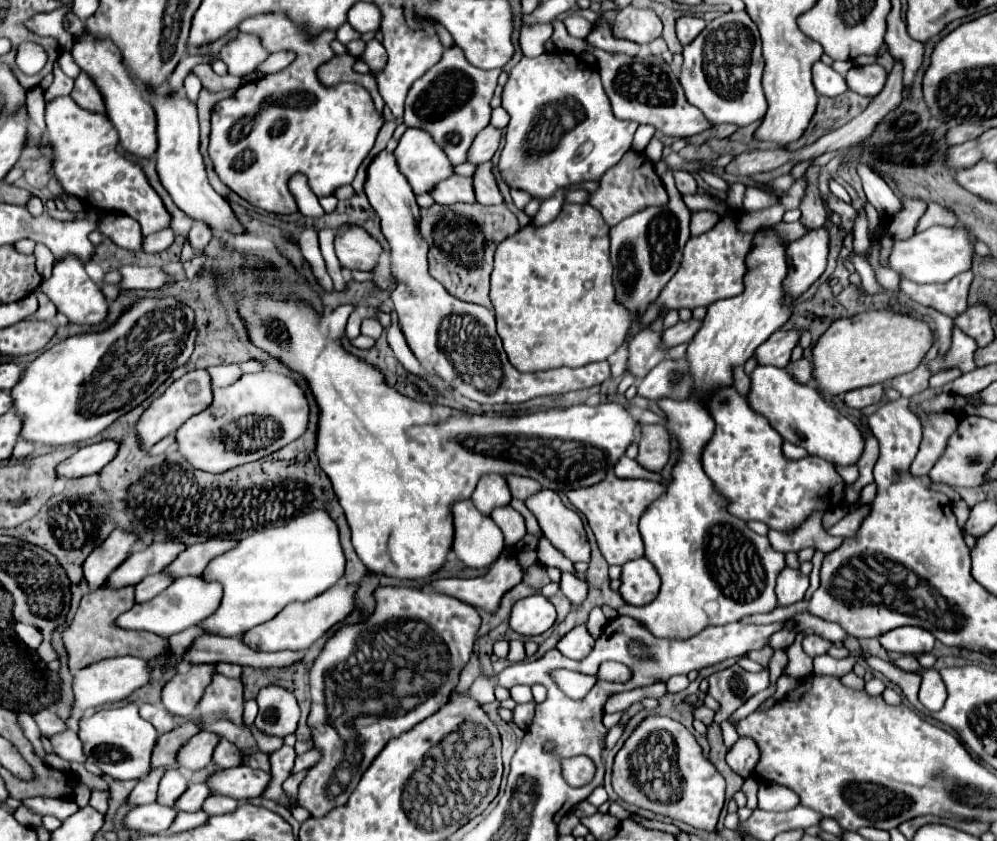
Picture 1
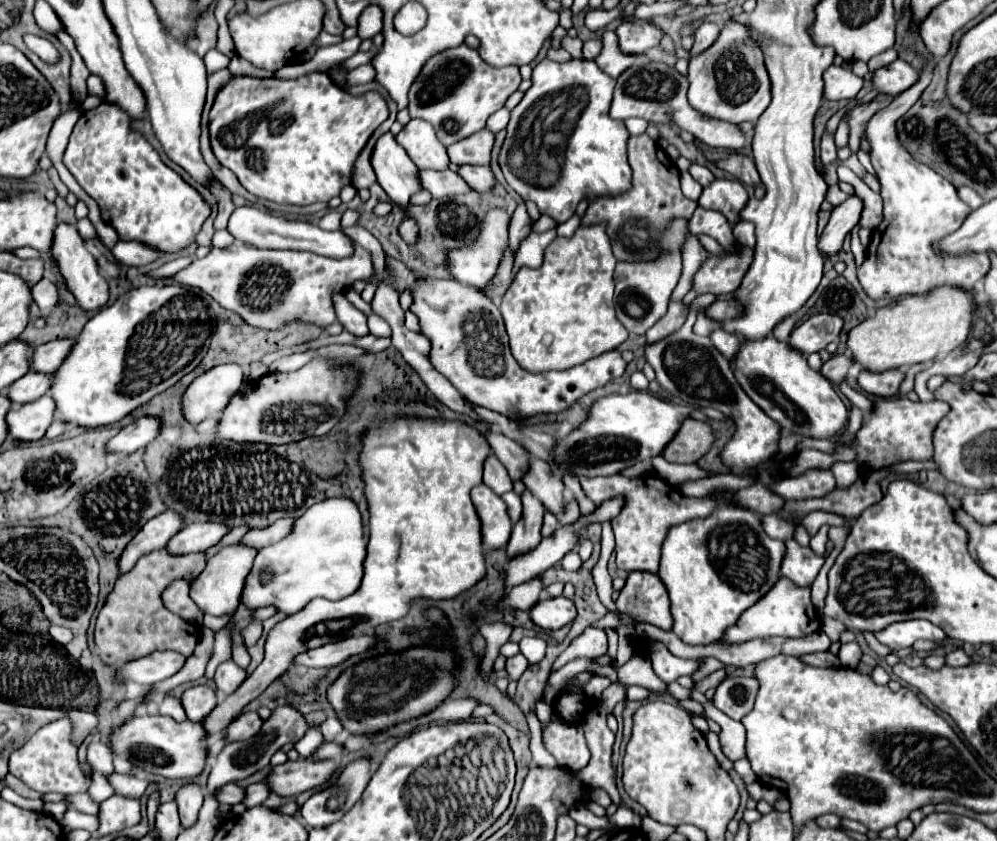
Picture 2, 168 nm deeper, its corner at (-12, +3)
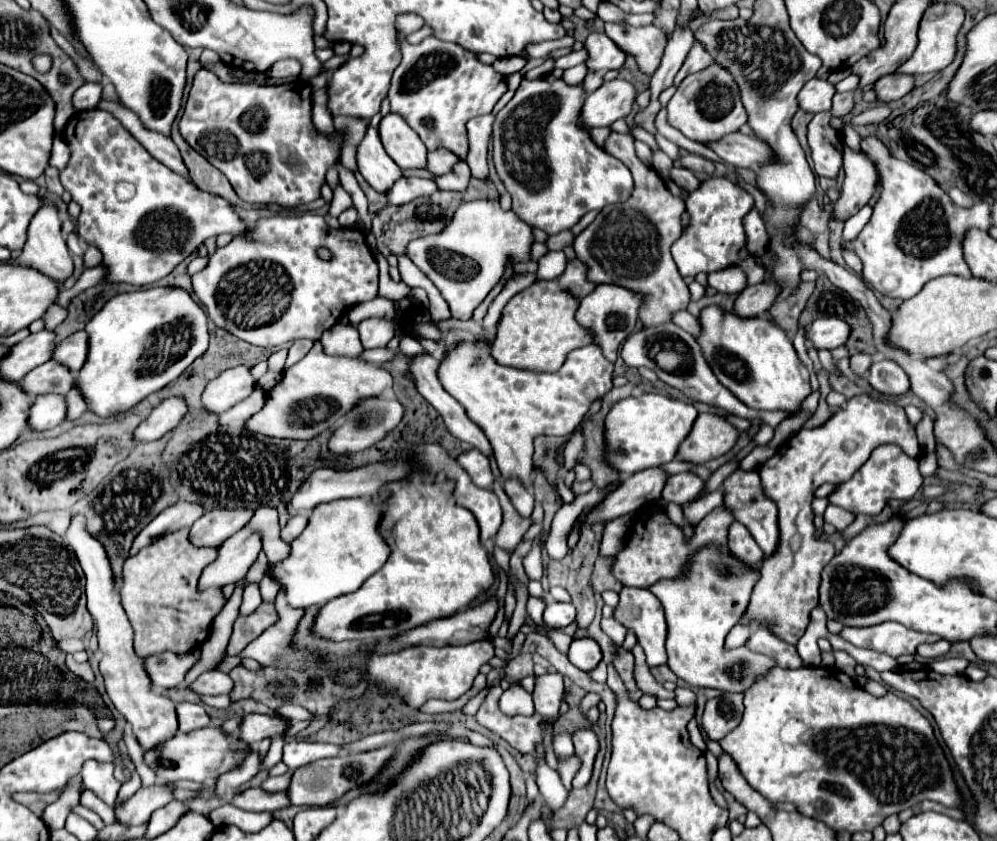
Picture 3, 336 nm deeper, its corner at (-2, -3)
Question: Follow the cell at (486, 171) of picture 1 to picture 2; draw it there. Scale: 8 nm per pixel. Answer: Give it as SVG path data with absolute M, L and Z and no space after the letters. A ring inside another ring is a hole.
M460 166L458 174L466 180L466 184L472 190L478 192L486 192L486 188L490 188L490 184L494 184L494 174L490 170L490 166Z

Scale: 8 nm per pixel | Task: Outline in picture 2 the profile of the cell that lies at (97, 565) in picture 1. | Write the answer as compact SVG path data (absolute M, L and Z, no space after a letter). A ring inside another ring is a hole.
M172 510L162 512L162 516L156 516L154 520L148 520L144 528L134 536L134 540L126 546L126 552L120 556L120 572L128 572L134 568L136 560L144 556L146 552L164 548L168 540L180 532L184 526L184 518Z

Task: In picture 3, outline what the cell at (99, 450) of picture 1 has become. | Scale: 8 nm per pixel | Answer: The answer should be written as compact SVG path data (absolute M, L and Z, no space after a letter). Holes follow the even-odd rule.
M168 398L168 400L160 402L156 408L152 408L152 412L146 416L146 420L134 430L132 438L136 438L136 442L158 440L164 434L168 434L172 430L172 426L176 426L182 420L184 414L186 414L184 400Z

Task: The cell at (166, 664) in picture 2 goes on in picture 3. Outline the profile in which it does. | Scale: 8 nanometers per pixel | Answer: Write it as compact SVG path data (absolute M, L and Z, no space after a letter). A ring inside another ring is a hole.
M200 648L186 652L186 654L162 652L162 654L152 654L152 656L144 658L144 666L152 680L152 686L174 688L174 686L182 684L184 674L192 668L192 664L198 658L200 658Z

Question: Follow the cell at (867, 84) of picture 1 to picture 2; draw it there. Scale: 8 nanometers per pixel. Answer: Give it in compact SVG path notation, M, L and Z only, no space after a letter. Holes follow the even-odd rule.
M898 58L892 64L876 70L872 76L872 84L882 94L898 96L900 92L904 92L912 84L916 84L918 78L920 78L920 72L916 68L912 68L908 62Z

